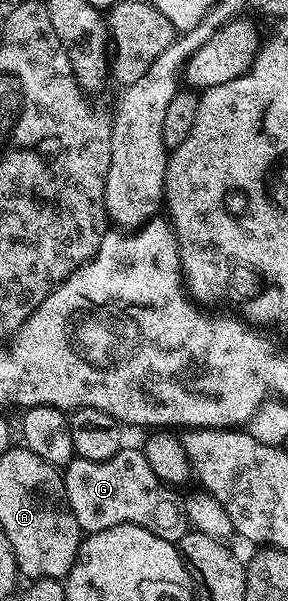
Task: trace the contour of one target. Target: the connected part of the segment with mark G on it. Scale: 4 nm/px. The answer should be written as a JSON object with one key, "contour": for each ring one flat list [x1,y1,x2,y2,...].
{"contour":[[125,446,114,457,106,461,86,461,79,457,73,458,62,471,64,477,64,497,68,501,68,508,74,513,81,532,91,533,110,529,114,525,129,523,138,525,142,529,150,529,154,537,162,537,162,541,179,544,190,529,185,500,175,495,173,488,154,477,154,469,150,469,150,461,146,461,143,450]]}

